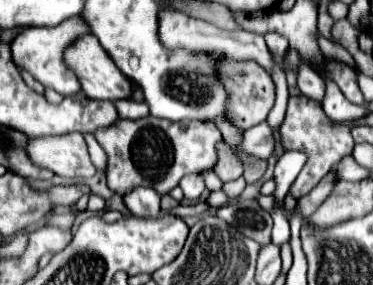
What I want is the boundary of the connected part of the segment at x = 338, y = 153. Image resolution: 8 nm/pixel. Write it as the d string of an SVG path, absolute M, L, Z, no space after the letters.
M290 96L288 112L286 112L286 118L280 126L280 144L286 152L298 150L298 152L304 152L308 158L302 172L298 174L298 178L292 182L292 186L288 190L288 194L294 198L302 198L304 194L308 194L308 190L312 190L312 186L316 186L316 182L320 182L320 178L324 178L324 174L328 174L330 168L342 156L350 154L354 148L350 128L344 124L332 122L322 112L320 102L312 102L310 98L304 98L304 96Z

